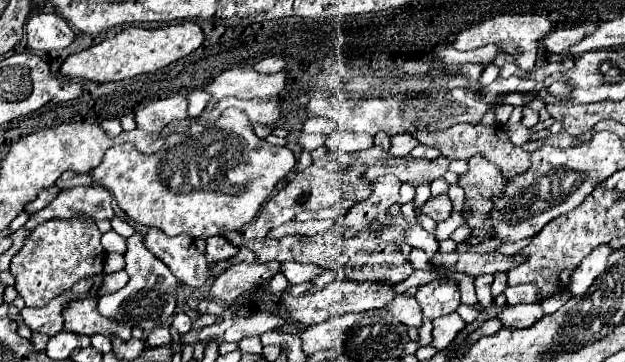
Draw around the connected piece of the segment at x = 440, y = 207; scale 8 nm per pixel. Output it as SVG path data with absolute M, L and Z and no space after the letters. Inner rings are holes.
M439 195L439 197L431 197L431 199L423 205L423 211L425 211L431 219L435 219L435 221L439 223L439 221L445 221L445 219L451 217L453 205L451 205L451 201L449 201L447 195Z

